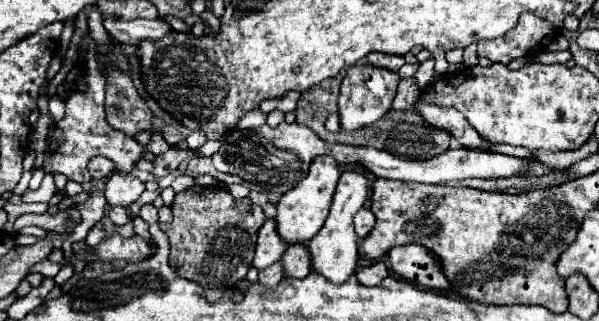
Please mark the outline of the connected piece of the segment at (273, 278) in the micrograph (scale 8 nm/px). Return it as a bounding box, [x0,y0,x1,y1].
[259,263,285,289]

